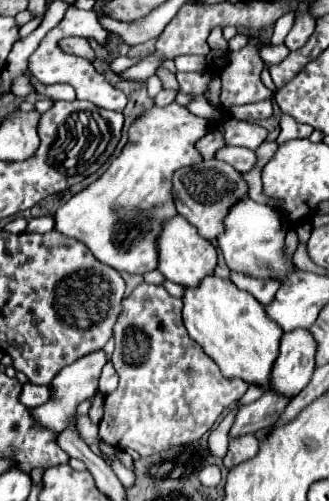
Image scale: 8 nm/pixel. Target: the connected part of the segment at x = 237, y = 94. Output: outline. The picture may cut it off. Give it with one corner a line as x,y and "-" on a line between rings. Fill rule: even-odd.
251,40
243,50
229,52
227,66
213,76
213,80
205,92
205,98
209,100
211,106
215,106
215,108
223,106
225,110
229,110
231,106
237,106
237,104
249,104
249,102
261,102
261,100
273,98
273,92
259,78
259,74
263,70
263,62
257,54
257,46
259,46
259,42

